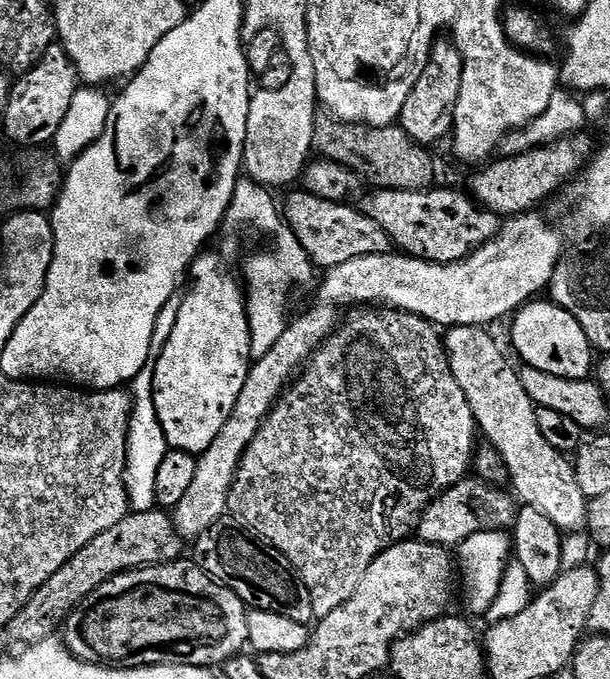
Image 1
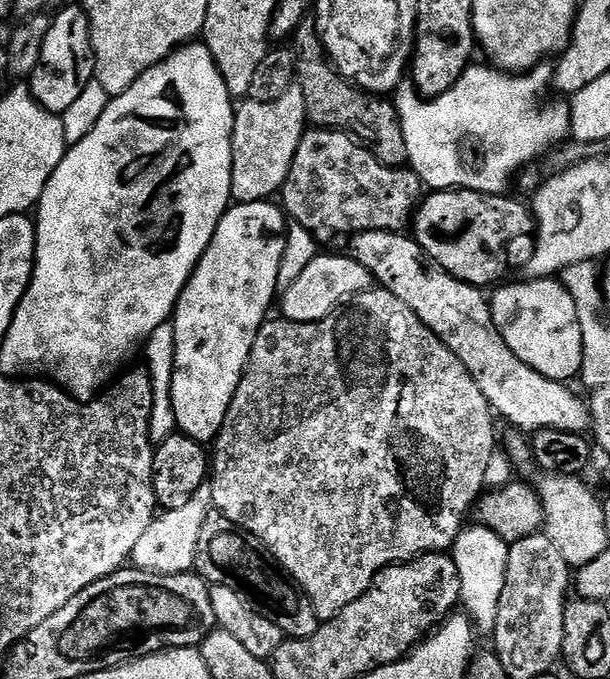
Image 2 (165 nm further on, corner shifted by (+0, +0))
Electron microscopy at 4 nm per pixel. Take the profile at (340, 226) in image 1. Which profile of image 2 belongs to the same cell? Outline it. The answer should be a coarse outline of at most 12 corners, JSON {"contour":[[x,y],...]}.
{"contour":[[415,238],[347,241],[379,287],[458,354],[497,417],[524,434],[587,433],[567,383],[506,346],[489,297]]}

